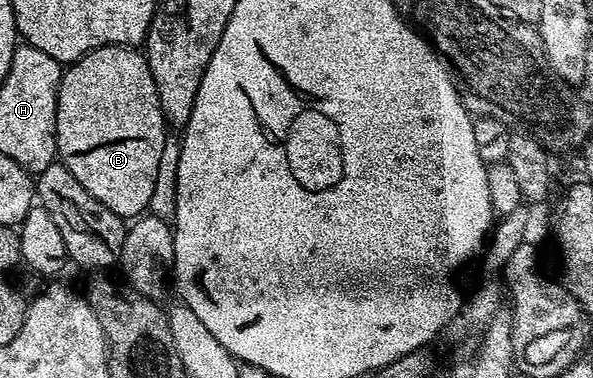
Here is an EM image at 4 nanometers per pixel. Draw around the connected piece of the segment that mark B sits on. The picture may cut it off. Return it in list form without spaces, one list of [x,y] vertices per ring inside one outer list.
[[[104,45],[98,49],[92,49],[62,72],[57,96],[57,155],[60,164],[65,165],[67,171],[71,171],[71,175],[75,175],[75,179],[79,179],[79,183],[83,183],[83,187],[87,187],[87,191],[95,195],[99,203],[103,203],[103,207],[115,211],[115,215],[119,215],[122,219],[141,217],[153,201],[153,192],[157,189],[157,176],[161,173],[161,160],[165,157],[165,129],[167,130],[167,122],[159,103],[159,91],[151,75],[149,60],[145,58],[140,48],[127,45]]]

